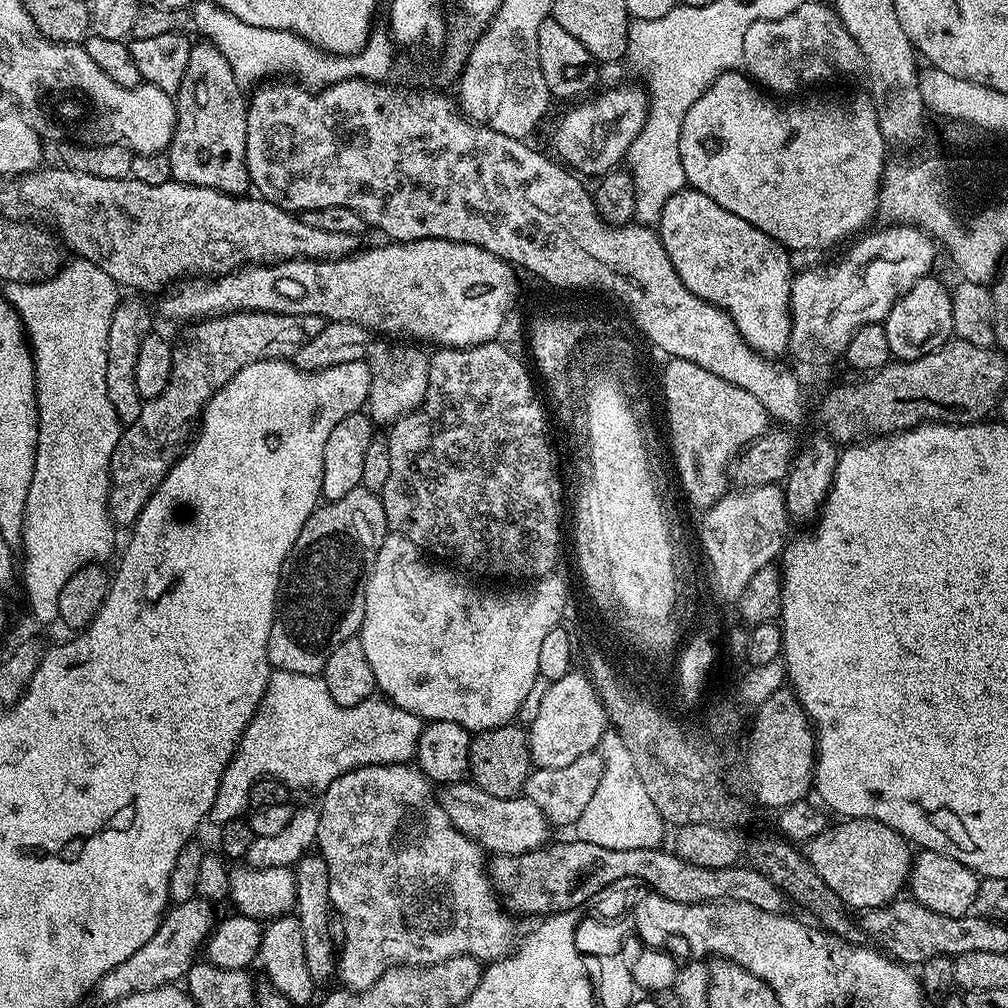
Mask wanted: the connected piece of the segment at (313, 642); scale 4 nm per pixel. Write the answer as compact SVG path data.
M363 486L350 490L350 494L342 494L342 498L321 503L310 514L306 526L302 526L302 534L298 534L288 554L282 573L276 617L268 639L268 661L273 669L320 676L334 646L353 639L359 633L366 610L368 576L372 573L378 550L389 532L386 510L379 495Z

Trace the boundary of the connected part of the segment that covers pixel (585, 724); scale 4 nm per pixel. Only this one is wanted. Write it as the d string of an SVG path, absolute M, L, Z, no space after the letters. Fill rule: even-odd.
M579 670L567 672L561 680L553 680L544 688L544 697L536 709L532 725L527 725L528 749L536 768L557 768L570 766L574 758L582 758L582 754L595 752L599 749L600 740L610 727L608 709L600 700L600 693L591 679L584 677Z

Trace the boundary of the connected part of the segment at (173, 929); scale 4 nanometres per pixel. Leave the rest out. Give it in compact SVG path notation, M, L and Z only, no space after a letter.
M203 898L187 900L181 904L172 904L164 913L158 930L154 930L154 938L141 946L136 953L130 954L126 962L118 962L114 970L107 972L96 984L94 996L106 1006L115 1000L126 998L130 994L138 994L146 990L171 985L187 973L193 963L196 951L205 947L208 935L218 923L218 915L211 903Z

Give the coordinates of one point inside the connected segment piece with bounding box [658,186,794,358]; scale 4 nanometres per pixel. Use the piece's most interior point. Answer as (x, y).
(722, 259)

